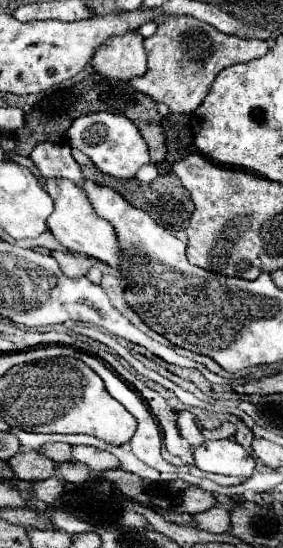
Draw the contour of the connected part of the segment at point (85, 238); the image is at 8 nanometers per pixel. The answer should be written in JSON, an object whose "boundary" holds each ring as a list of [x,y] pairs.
{"boundary":[[[54,178],[42,180],[42,186],[50,194],[55,208],[54,213],[48,218],[48,228],[62,242],[62,246],[68,248],[70,252],[86,254],[86,256],[92,256],[92,258],[98,258],[98,260],[110,264],[112,268],[118,268],[120,266],[120,256],[118,256],[120,246],[118,246],[116,230],[112,228],[110,222],[96,216],[84,190],[80,186],[74,186],[70,180],[62,180],[62,178],[60,180],[54,180]]]}

